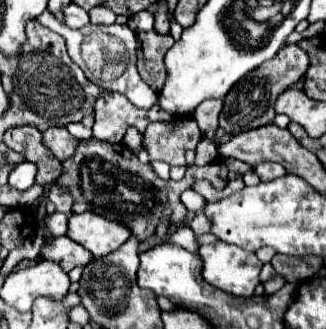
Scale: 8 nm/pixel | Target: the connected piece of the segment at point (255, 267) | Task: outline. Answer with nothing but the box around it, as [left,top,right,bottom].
[199,241,263,297]

